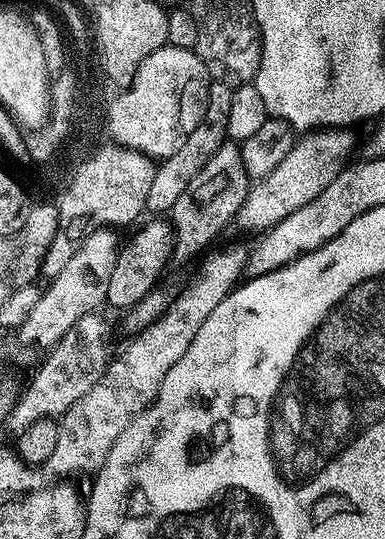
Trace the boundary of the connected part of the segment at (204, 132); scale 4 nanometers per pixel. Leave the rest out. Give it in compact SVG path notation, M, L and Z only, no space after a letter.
M210 88L210 97L206 99L206 113L202 116L202 121L188 134L188 138L176 150L176 154L165 157L155 167L152 186L148 190L148 202L146 212L150 214L166 214L174 209L176 202L184 195L184 190L192 186L192 178L208 166L208 158L216 154L216 150L221 144L227 143L226 127L228 126L228 109L232 107L232 94L234 88Z

